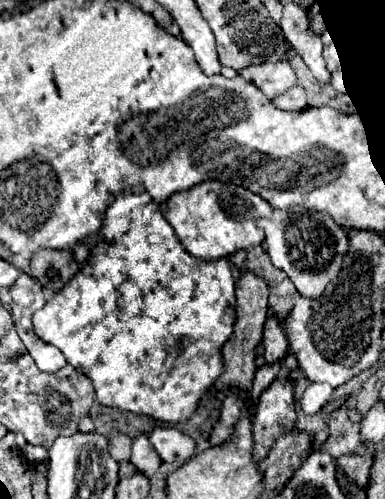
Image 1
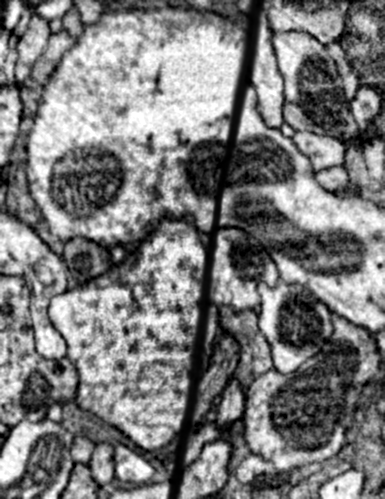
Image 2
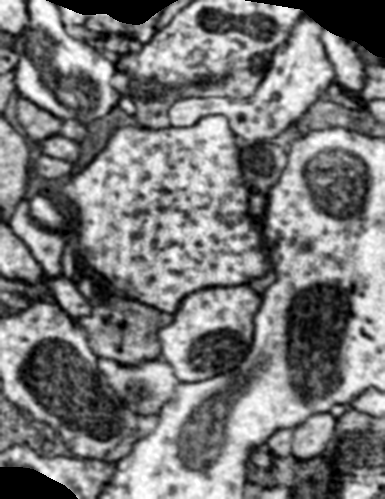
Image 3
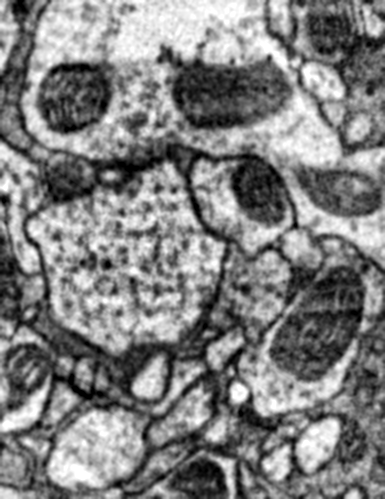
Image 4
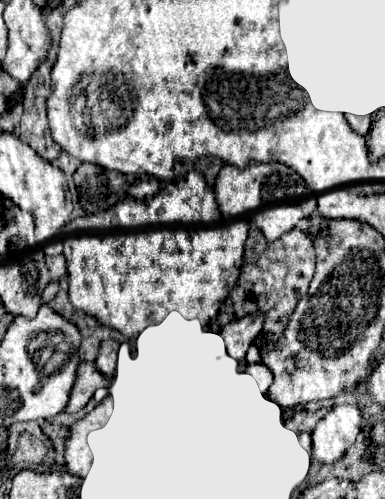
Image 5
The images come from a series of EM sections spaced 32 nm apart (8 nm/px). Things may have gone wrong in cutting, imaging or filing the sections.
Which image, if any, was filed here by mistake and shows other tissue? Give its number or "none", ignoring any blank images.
none

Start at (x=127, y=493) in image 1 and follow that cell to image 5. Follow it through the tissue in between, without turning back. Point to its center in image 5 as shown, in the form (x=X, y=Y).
(x=89, y=382)

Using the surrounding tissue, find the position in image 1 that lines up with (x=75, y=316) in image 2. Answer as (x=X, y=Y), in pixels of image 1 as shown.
(x=63, y=324)

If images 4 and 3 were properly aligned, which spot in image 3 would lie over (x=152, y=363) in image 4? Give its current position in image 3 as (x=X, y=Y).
(x=63, y=220)

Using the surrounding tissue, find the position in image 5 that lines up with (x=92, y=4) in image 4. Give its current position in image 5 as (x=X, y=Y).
(x=117, y=7)

